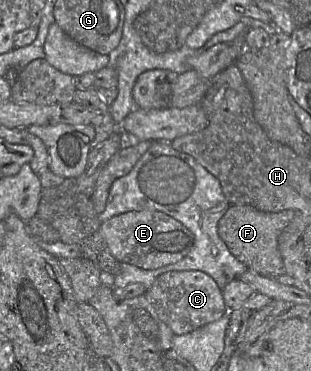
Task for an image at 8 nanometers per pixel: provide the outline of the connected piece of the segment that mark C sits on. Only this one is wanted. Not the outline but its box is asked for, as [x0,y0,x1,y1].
[144,270,229,336]

